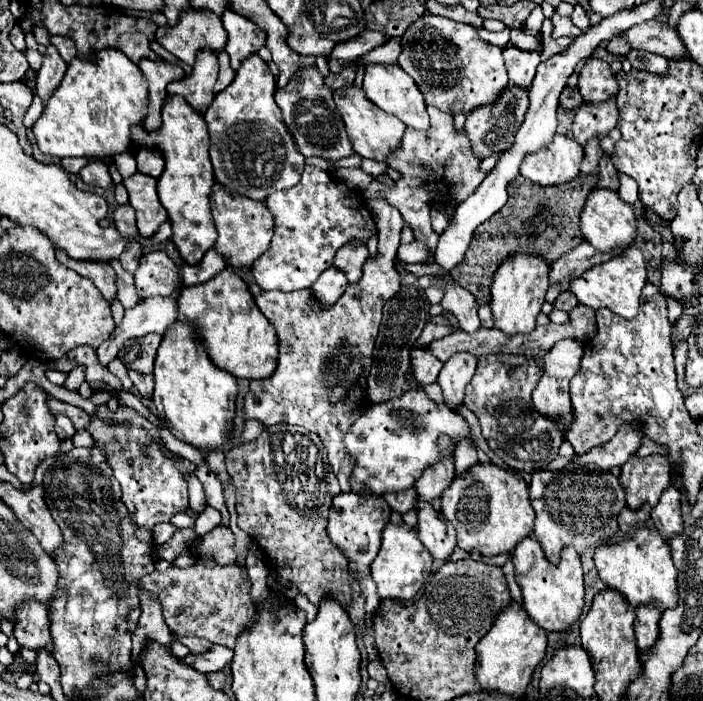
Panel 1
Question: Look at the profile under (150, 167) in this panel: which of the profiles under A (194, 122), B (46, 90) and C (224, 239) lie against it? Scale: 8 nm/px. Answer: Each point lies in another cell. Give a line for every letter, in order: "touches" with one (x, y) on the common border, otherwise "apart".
A: touches (161, 156)
B: apart
C: apart

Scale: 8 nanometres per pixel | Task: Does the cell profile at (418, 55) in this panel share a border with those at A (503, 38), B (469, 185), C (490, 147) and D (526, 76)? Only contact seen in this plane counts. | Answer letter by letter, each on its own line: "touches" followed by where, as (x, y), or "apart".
A: touches (486, 40)
B: touches (440, 109)
C: touches (491, 103)
D: touches (505, 65)

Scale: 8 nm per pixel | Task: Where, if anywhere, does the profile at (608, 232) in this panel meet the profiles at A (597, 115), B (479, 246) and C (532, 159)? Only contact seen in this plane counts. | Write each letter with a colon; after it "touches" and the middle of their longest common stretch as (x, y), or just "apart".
A: apart
B: touches (581, 211)
C: apart

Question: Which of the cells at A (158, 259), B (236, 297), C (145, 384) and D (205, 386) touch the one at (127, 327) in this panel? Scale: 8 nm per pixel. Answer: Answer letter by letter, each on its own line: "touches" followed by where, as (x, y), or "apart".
A: touches (162, 295)
B: touches (177, 303)
C: apart
D: touches (169, 326)

